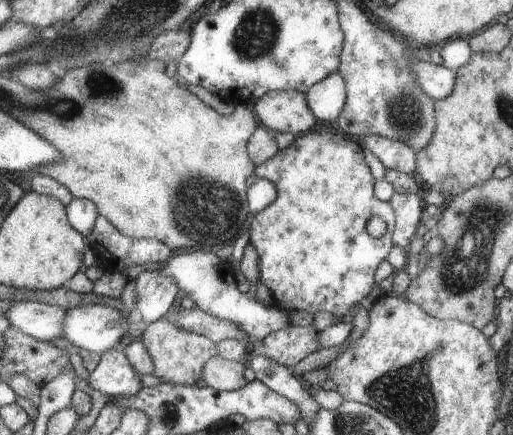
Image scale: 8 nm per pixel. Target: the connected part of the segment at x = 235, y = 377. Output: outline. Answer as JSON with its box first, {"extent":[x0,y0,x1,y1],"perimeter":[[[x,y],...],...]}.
{"extent":[202,354,248,391],"perimeter":[[[217,354],[206,363],[202,378],[218,391],[236,391],[248,384],[244,375],[245,369],[245,365],[239,361],[231,362]]]}

